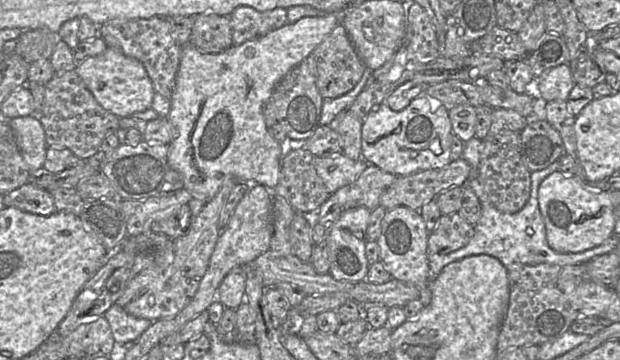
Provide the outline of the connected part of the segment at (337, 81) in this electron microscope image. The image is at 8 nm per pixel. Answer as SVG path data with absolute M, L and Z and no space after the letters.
M339 23L314 50L317 88L323 98L338 98L349 93L361 80L365 64L351 39Z

